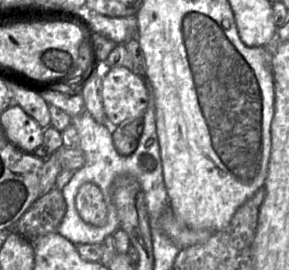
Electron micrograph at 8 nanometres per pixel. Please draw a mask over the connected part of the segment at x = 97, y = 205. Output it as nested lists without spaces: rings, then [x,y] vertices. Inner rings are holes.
[[[91,182],[80,186],[75,198],[78,214],[87,224],[101,227],[107,222],[107,204],[100,188]]]

